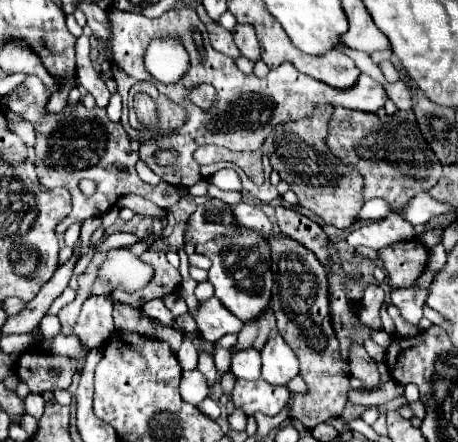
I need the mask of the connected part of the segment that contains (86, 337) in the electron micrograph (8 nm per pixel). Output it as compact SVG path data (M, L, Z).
M109 294L103 296L93 296L85 300L79 320L73 326L73 336L79 338L81 346L89 352L91 348L107 342L107 338L113 334L113 302Z

